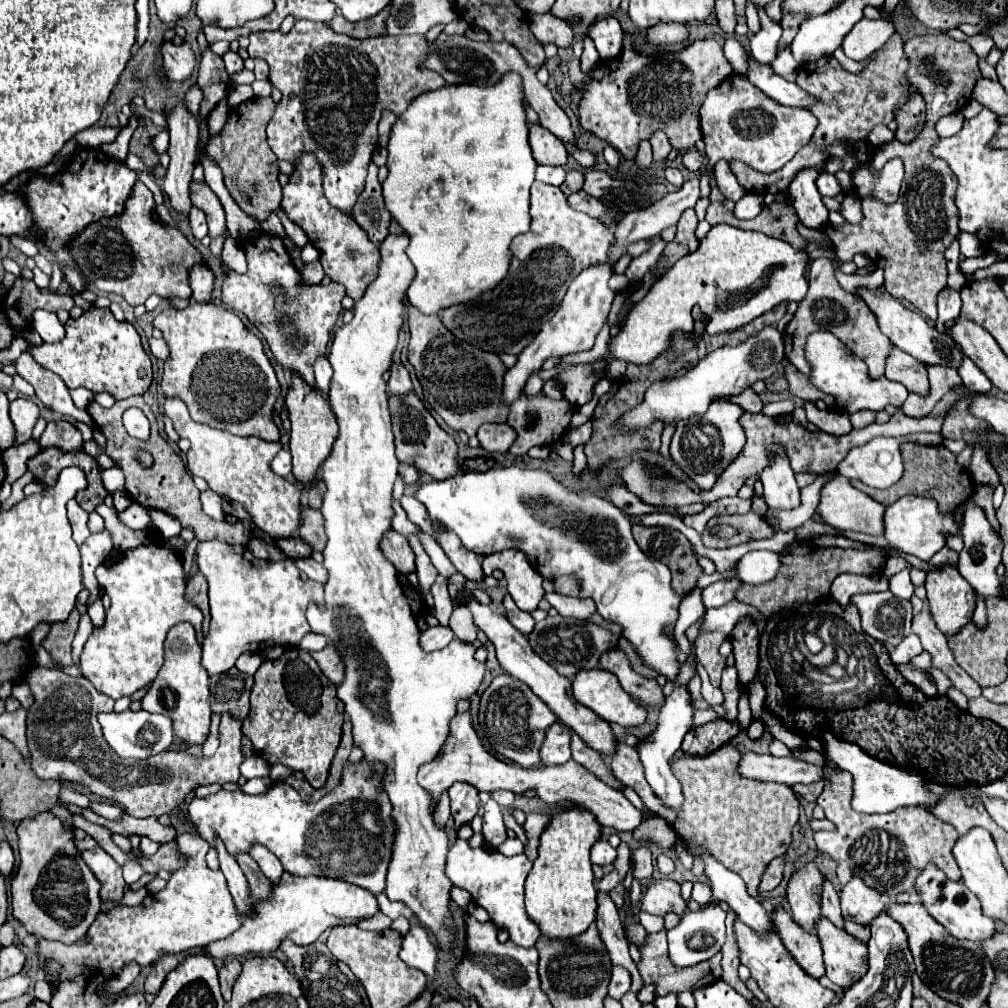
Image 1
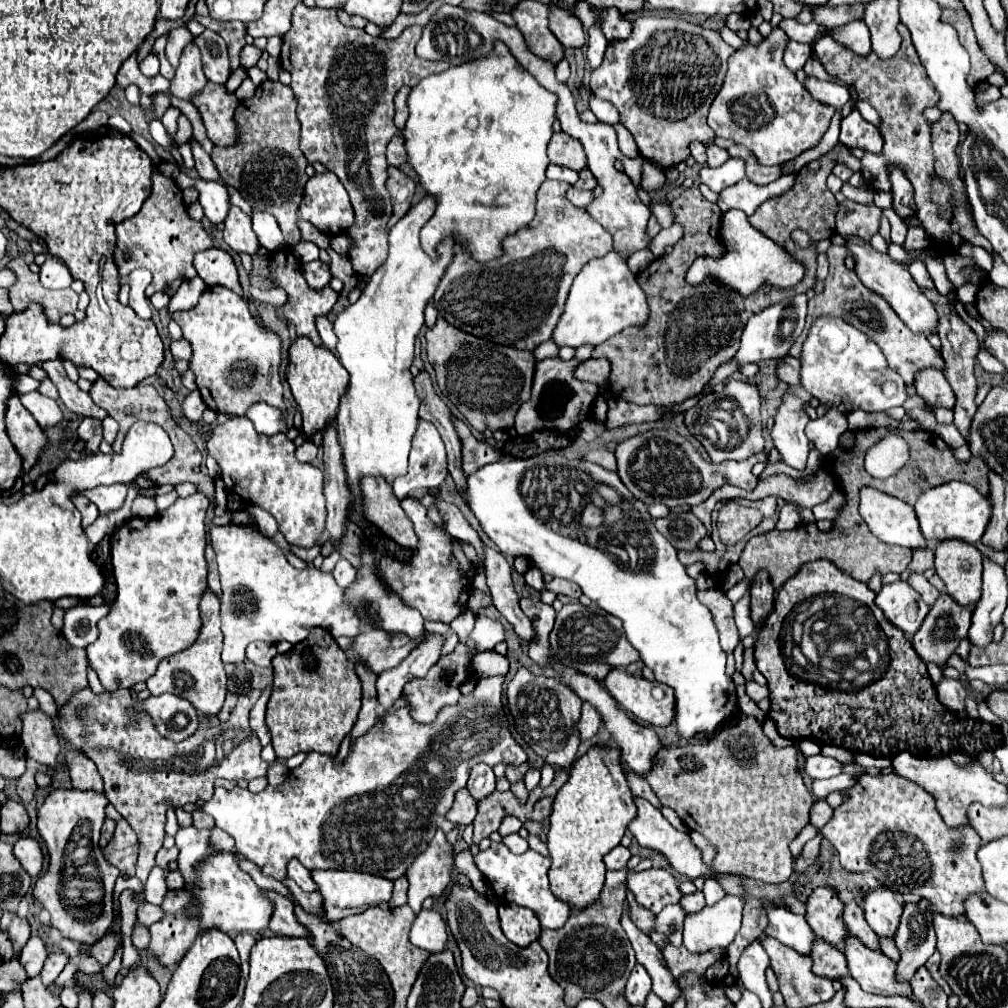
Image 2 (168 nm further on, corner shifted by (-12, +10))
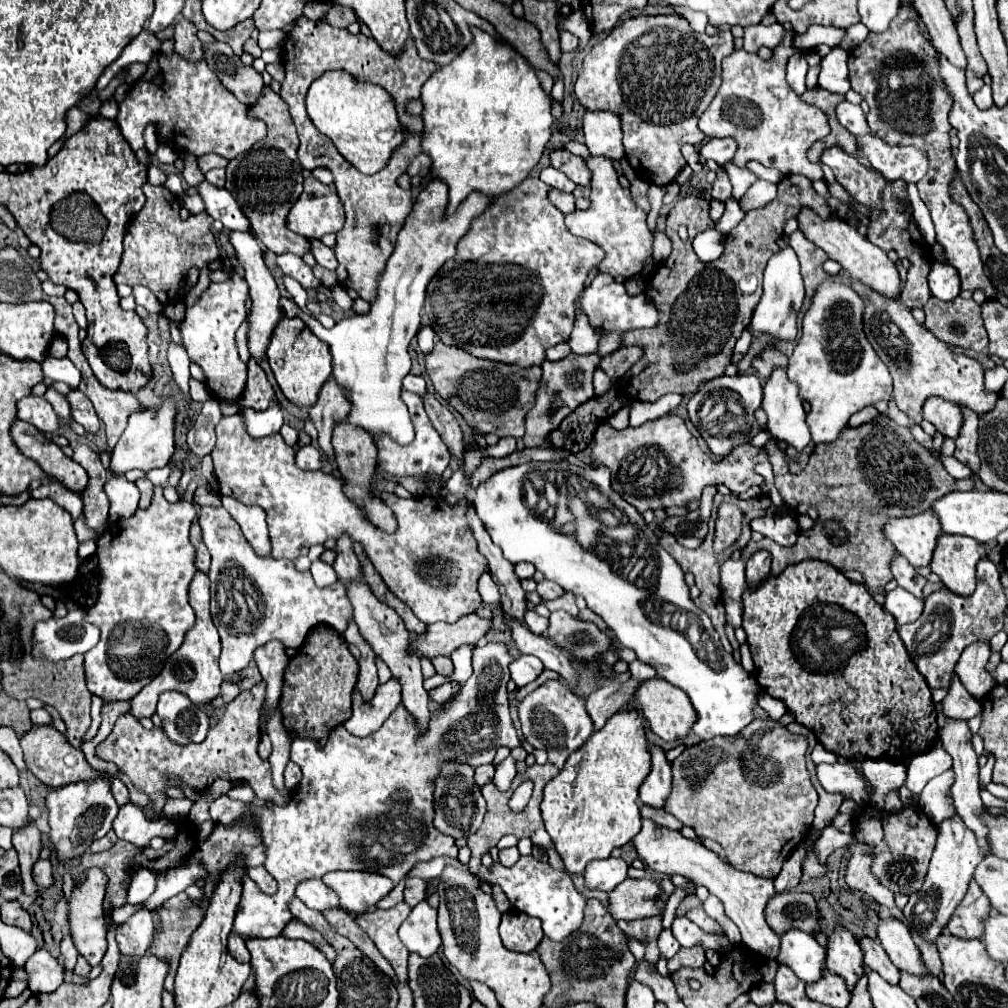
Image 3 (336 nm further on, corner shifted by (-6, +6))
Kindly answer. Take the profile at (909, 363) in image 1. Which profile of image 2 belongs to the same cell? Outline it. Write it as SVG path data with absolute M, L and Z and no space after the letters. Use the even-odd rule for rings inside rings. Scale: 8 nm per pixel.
M924 369L916 375L916 391L918 395L932 407L954 409L956 397L946 377L938 369Z

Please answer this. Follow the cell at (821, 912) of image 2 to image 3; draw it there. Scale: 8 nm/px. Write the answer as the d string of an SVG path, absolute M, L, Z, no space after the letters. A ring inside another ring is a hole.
M836 925L832 935L828 937L826 967L832 969L832 973L844 977L848 989L862 975L862 969L864 969L862 951L860 951L854 935L850 931L846 931L842 925Z

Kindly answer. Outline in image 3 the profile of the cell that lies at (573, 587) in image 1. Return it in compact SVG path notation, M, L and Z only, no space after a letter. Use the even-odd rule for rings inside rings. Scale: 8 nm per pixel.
M542 581L538 583L538 595L548 601L548 599L558 599L564 595L564 591L560 589L560 585L554 585L554 581Z

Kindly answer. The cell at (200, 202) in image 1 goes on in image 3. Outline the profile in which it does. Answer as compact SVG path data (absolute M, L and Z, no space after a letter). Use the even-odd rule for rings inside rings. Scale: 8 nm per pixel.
M230 231L228 235L228 241L232 243L234 251L236 251L236 259L240 263L240 267L244 269L244 279L250 287L250 297L252 297L252 315L250 315L250 331L248 331L248 349L250 349L250 355L256 357L256 359L262 359L264 353L266 353L266 347L268 347L268 341L270 341L270 335L278 323L278 319L282 317L282 311L280 311L280 305L278 305L278 299L280 299L280 293L278 293L278 287L276 287L276 281L274 277L270 275L270 271L266 269L264 261L262 261L262 249L258 245L258 241L246 233L246 231Z

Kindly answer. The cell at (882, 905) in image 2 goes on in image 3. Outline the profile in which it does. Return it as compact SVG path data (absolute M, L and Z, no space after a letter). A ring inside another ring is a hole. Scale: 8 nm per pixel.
M884 917L876 925L876 939L882 943L890 961L912 975L926 975L920 961L920 951L912 941L908 927L896 917Z

